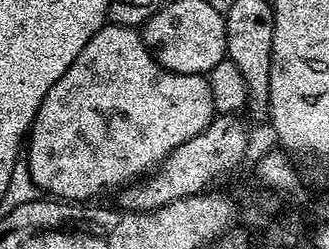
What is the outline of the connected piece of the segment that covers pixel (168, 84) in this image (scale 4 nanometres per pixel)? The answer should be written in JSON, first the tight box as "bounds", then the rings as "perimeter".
{"bounds":[24,22,215,205],"perimeter":[[[107,22],[105,27],[101,27],[94,34],[92,41],[88,41],[88,45],[84,45],[84,49],[80,49],[80,57],[76,57],[76,61],[72,61],[72,65],[68,65],[68,73],[64,73],[64,77],[60,77],[60,81],[56,81],[56,85],[52,85],[52,89],[48,89],[48,97],[44,97],[44,101],[40,101],[40,109],[36,113],[34,124],[30,126],[24,160],[30,167],[31,179],[37,185],[39,192],[59,201],[82,205],[87,201],[97,200],[94,199],[97,195],[106,195],[109,191],[114,190],[117,192],[149,175],[158,164],[166,160],[168,153],[172,153],[172,149],[176,149],[176,145],[184,145],[184,141],[196,137],[196,133],[200,133],[215,118],[212,89],[206,75],[172,73],[168,69],[164,69],[154,59],[154,54],[146,48],[146,42],[135,28]]]}

